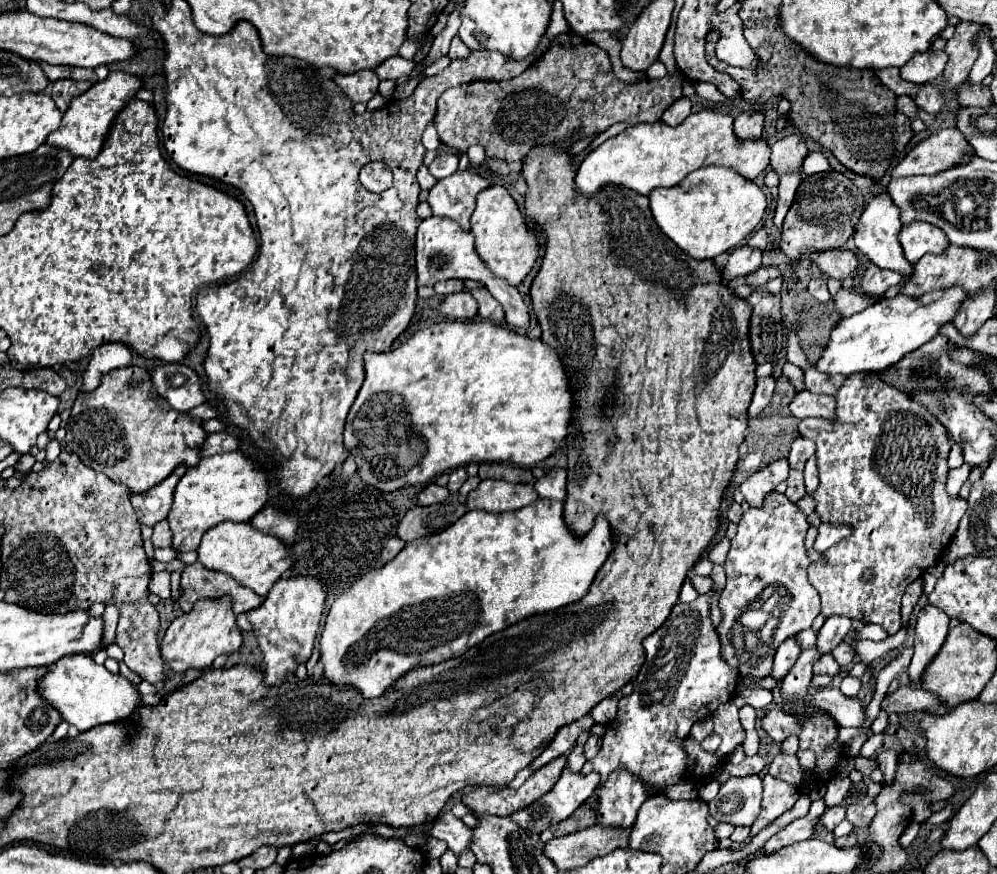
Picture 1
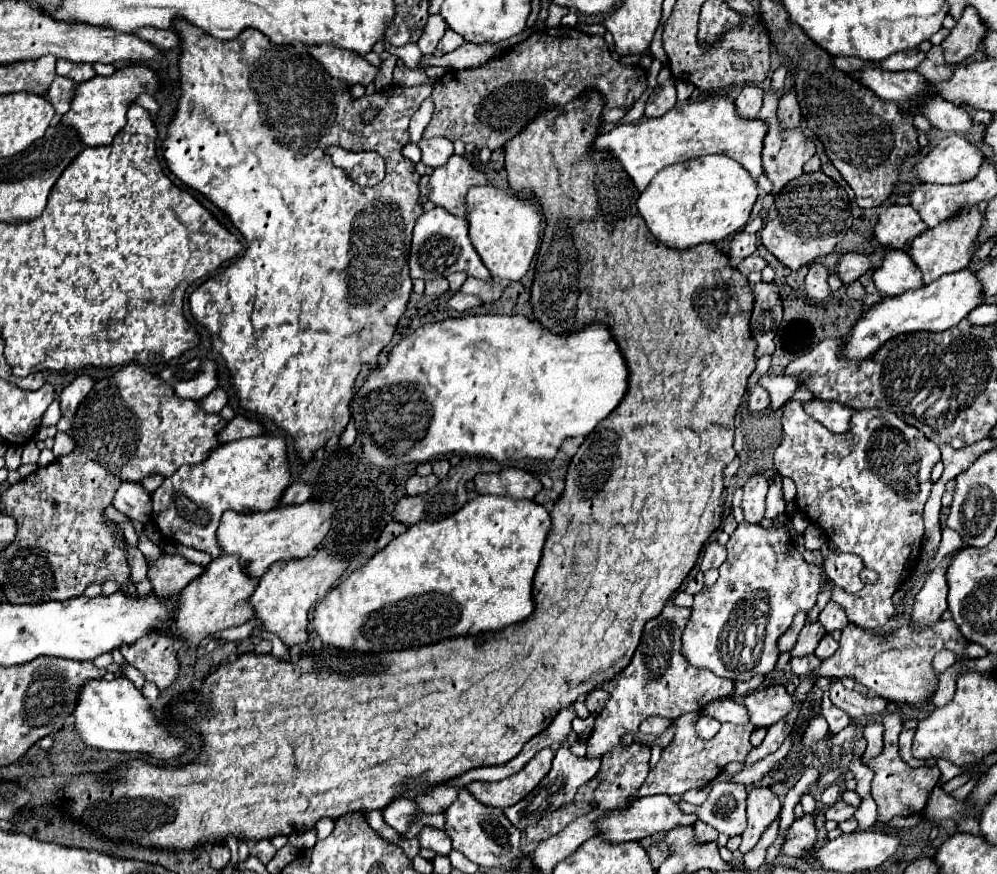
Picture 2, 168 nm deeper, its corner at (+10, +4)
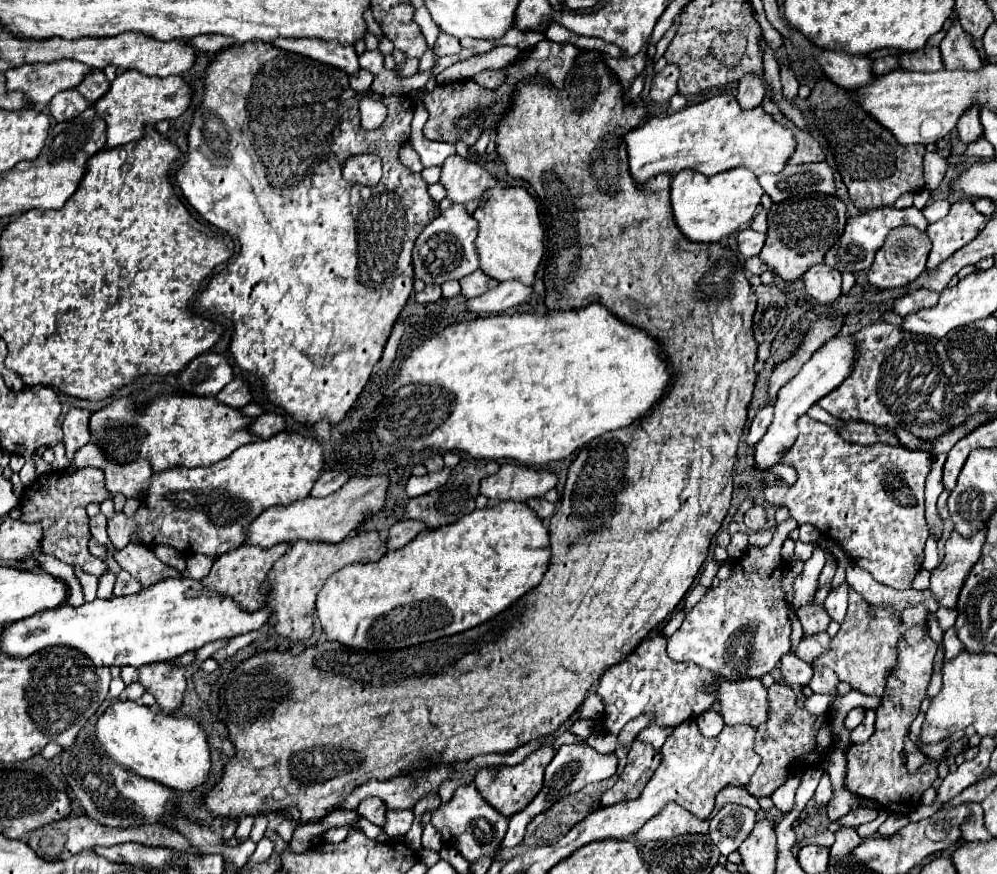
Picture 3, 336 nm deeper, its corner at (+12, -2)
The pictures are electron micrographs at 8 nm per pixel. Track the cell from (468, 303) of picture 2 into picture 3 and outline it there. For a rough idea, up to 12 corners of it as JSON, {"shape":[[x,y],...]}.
{"shape":[[505,281],[467,299],[471,313],[501,313],[525,301],[531,287]]}

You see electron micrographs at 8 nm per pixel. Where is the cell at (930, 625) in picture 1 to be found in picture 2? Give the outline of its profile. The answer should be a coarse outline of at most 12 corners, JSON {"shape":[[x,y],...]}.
{"shape":[[943,559],[913,599],[913,625],[925,627],[947,609]]}

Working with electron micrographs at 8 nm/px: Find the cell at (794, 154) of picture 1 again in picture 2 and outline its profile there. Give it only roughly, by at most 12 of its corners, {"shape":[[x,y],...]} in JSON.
{"shape":[[793,87],[779,99],[781,125],[799,125],[801,113]]}

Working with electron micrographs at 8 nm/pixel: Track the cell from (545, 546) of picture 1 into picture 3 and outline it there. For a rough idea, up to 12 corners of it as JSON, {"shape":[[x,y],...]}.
{"shape":[[517,501],[421,531],[317,595],[329,641],[403,649],[473,629],[543,577]]}

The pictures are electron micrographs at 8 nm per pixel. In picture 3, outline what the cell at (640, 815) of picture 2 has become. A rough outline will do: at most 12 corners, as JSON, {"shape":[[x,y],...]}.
{"shape":[[667,803],[639,831],[639,845],[709,831],[677,803]]}

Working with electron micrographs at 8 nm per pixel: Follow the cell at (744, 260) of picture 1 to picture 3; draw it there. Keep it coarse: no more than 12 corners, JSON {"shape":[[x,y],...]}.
{"shape":[[753,229],[737,235],[737,245],[743,257],[757,255],[765,235]]}

